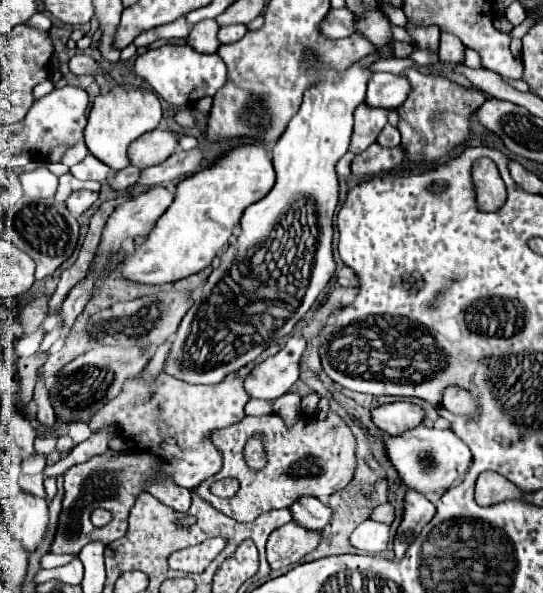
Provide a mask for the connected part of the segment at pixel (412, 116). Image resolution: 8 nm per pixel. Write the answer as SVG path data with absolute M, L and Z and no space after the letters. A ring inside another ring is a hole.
M406 69L404 71L406 79L410 81L410 95L406 101L396 107L400 121L398 129L402 133L402 145L406 149L406 157L410 161L446 161L450 149L454 145L462 145L470 133L470 117L478 105L486 101L486 95L480 93L480 89L466 89L458 83L452 83L446 77L440 75L424 75L416 69ZM436 115L436 121L432 119Z

